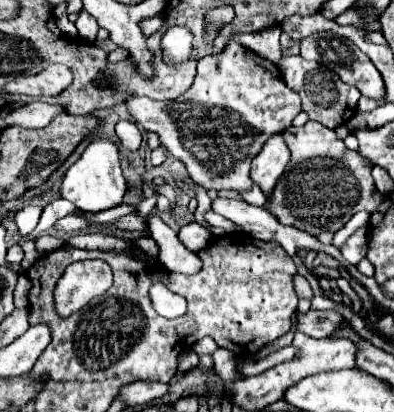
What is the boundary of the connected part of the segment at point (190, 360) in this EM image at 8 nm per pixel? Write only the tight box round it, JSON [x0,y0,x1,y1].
[178,349,198,373]

